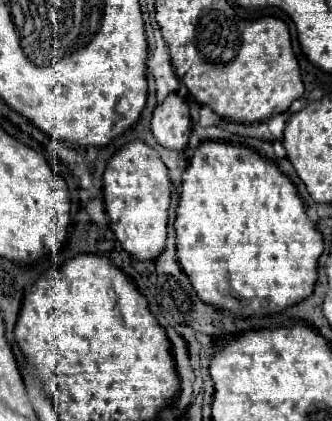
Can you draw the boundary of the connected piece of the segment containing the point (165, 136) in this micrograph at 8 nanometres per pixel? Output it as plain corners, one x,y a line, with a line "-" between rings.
171,93
171,97
157,105
151,119
151,131
157,143
171,151
183,151
187,147
191,135
191,115
187,103
177,93

